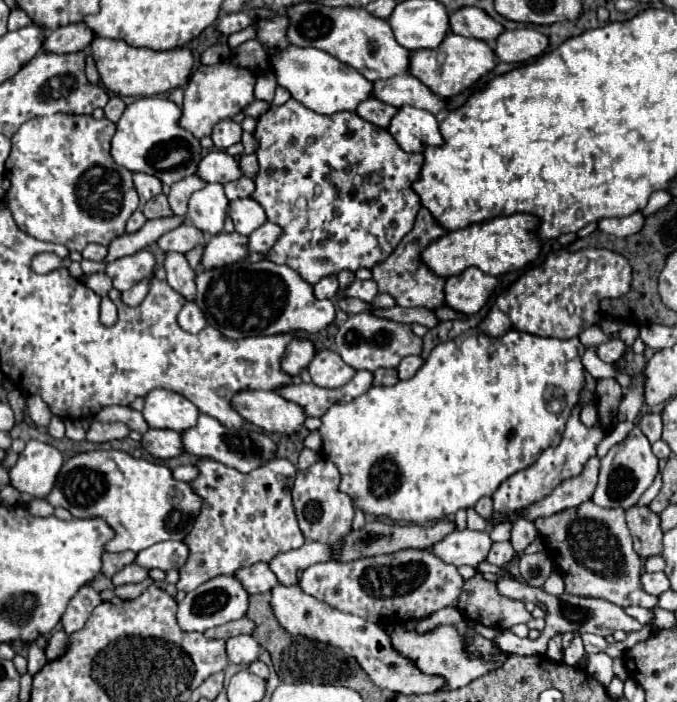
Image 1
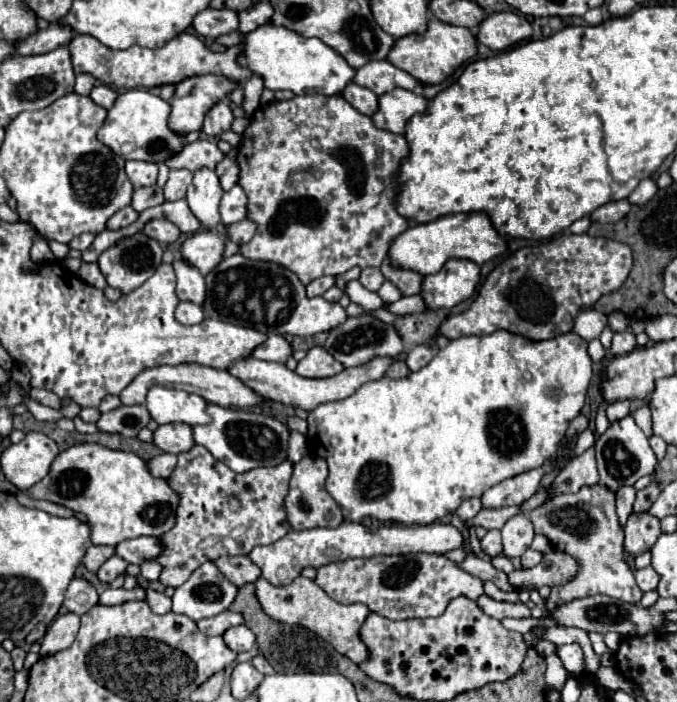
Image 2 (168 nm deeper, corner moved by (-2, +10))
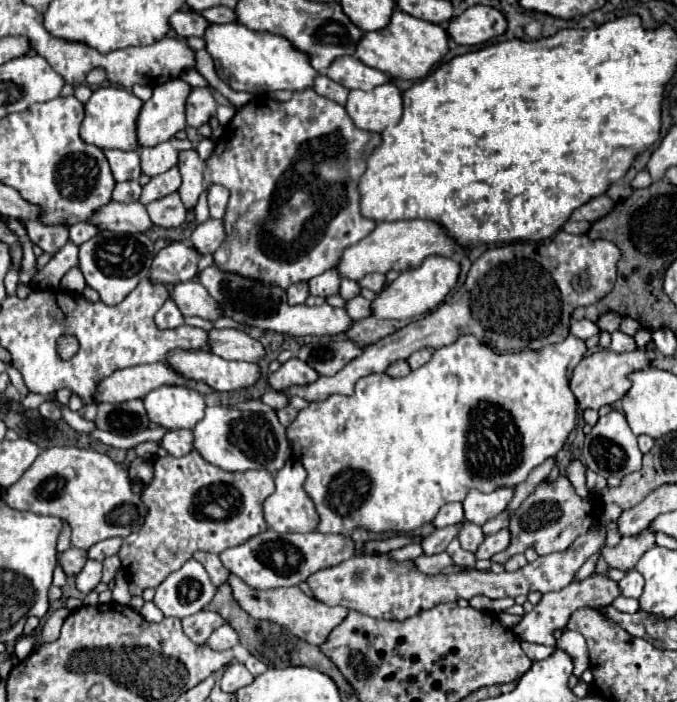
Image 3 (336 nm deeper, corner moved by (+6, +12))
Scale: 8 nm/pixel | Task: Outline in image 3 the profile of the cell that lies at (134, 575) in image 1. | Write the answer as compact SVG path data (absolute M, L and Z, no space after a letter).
M87 560L85 566L83 566L83 570L77 574L77 580L75 580L77 590L83 592L83 594L91 592L101 582L101 568L103 568L101 562Z

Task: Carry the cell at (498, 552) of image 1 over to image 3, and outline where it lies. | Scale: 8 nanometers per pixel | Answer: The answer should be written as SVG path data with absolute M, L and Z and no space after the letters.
M463 520L461 522L461 528L459 528L459 534L457 534L457 540L461 544L463 550L469 550L469 552L475 552L479 548L479 544L485 540L483 532L479 526Z

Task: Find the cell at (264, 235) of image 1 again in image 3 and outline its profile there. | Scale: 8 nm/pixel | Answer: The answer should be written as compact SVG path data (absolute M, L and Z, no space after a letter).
M207 220L205 224L199 224L191 238L189 238L189 244L203 256L203 254L213 254L219 244L223 242L225 238L225 228L223 228L223 222L221 220Z

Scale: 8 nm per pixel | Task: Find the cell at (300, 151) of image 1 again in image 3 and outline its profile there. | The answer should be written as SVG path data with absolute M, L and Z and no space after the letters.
M305 88L301 92L293 92L293 98L289 102L277 102L277 100L271 100L271 98L255 98L249 104L241 106L237 110L237 114L233 116L233 120L225 126L223 142L221 144L217 142L213 154L205 160L205 180L213 182L213 184L221 184L231 192L231 198L229 198L229 204L227 204L225 216L223 216L225 240L219 246L219 250L213 254L213 266L223 268L223 272L235 272L235 274L239 274L243 278L249 278L249 280L259 280L263 284L275 284L275 286L279 286L283 290L289 288L295 282L305 282L305 280L309 280L313 276L323 274L325 270L335 268L341 254L343 254L343 250L347 246L353 246L359 240L363 240L375 228L373 220L367 220L367 218L361 216L357 184L359 184L361 174L365 172L367 156L375 150L375 146L379 146L379 142L381 142L379 134L359 130L341 104L335 104L333 100L327 100L327 98L319 96L319 94L315 94L311 88Z

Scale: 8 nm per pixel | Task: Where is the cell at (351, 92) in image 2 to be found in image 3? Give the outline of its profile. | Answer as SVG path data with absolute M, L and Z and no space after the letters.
M315 76L313 90L315 90L319 96L325 96L325 98L331 98L331 100L339 102L341 106L347 102L347 94L349 94L347 88L343 88L341 84L329 80L327 76Z

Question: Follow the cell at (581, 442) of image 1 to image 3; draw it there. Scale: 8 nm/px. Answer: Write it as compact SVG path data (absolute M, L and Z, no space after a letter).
M499 488L491 494L471 490L463 500L465 520L483 526L487 520L499 516L511 498L513 498L513 488Z

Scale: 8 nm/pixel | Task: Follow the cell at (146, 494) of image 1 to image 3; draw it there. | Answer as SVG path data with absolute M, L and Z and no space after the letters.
M75 446L47 448L13 486L5 488L3 502L15 510L61 518L71 528L71 546L87 550L111 536L125 538L143 524L147 510L141 498L131 492L131 482L123 466L107 454L93 450Z

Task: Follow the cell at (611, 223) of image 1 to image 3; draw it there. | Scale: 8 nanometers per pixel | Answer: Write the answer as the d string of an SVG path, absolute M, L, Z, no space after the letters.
M597 196L591 198L587 204L583 204L581 208L577 208L569 220L587 220L587 222L595 222L603 216L607 216L611 212L611 208L615 206L615 202L609 196Z

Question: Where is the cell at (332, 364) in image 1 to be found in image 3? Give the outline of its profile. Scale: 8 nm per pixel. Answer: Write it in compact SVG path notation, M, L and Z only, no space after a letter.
M291 358L285 364L281 364L277 372L269 374L267 384L273 392L285 392L289 386L307 386L313 384L317 378L319 378L317 372L309 364Z

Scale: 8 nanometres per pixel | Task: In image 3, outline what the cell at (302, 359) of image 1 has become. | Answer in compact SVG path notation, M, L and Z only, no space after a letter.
M211 328L207 338L209 352L215 356L221 356L225 360L245 360L245 362L257 362L263 358L265 350L263 346L253 340L249 334L235 330L235 328Z

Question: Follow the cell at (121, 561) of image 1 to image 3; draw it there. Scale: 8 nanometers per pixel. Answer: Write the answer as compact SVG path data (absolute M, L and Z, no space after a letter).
M69 548L67 552L59 552L59 554L57 554L57 564L63 568L63 572L65 572L67 576L79 574L85 562L87 562L87 556L85 556L85 552L79 550L79 548Z

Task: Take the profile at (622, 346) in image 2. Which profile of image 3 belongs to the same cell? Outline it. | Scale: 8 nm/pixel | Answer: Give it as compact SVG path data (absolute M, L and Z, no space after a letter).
M619 330L613 332L613 342L611 342L613 352L631 352L635 348L637 348L637 344L635 344L633 336L627 336L627 334L619 332Z

